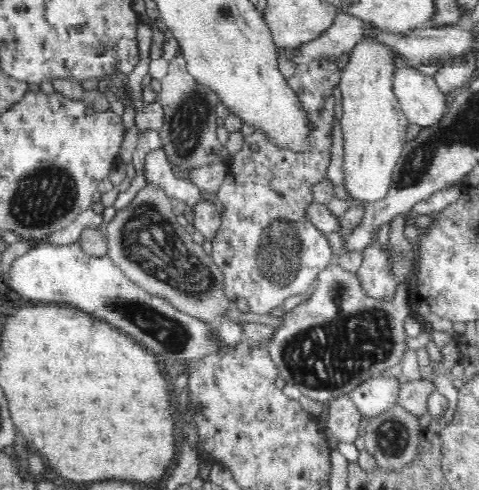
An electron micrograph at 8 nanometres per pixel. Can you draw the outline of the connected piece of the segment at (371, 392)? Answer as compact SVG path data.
M376 375L365 380L350 393L357 409L366 416L376 416L391 405L396 404L400 384L396 377Z

